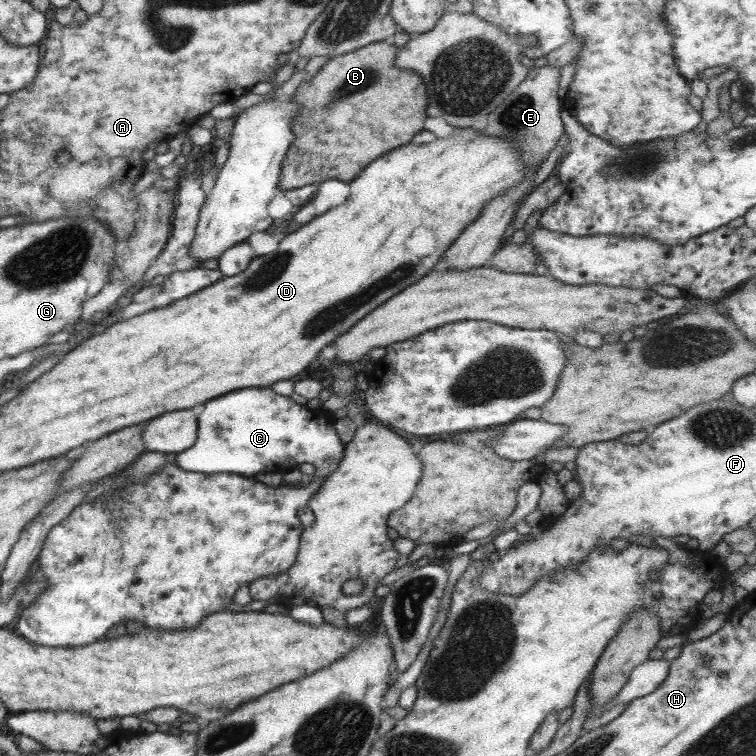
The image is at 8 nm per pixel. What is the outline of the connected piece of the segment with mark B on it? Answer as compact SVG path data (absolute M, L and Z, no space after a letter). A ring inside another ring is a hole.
M379 41L328 59L310 78L307 90L290 97L297 105L290 121L294 138L286 159L281 163L278 191L324 180L349 183L363 166L387 150L407 144L409 138L421 130L427 104L424 84L417 73L394 66L396 51L393 44ZM373 132L379 132L383 140L373 140Z

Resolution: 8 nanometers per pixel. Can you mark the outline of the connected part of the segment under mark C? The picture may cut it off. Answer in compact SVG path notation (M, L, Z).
M270 387L228 392L205 402L197 412L197 440L187 450L175 453L177 466L187 472L257 477L265 471L280 472L307 462L314 466L311 477L325 480L344 455L333 426L336 419L330 412L322 408L307 411L304 405L275 394Z

